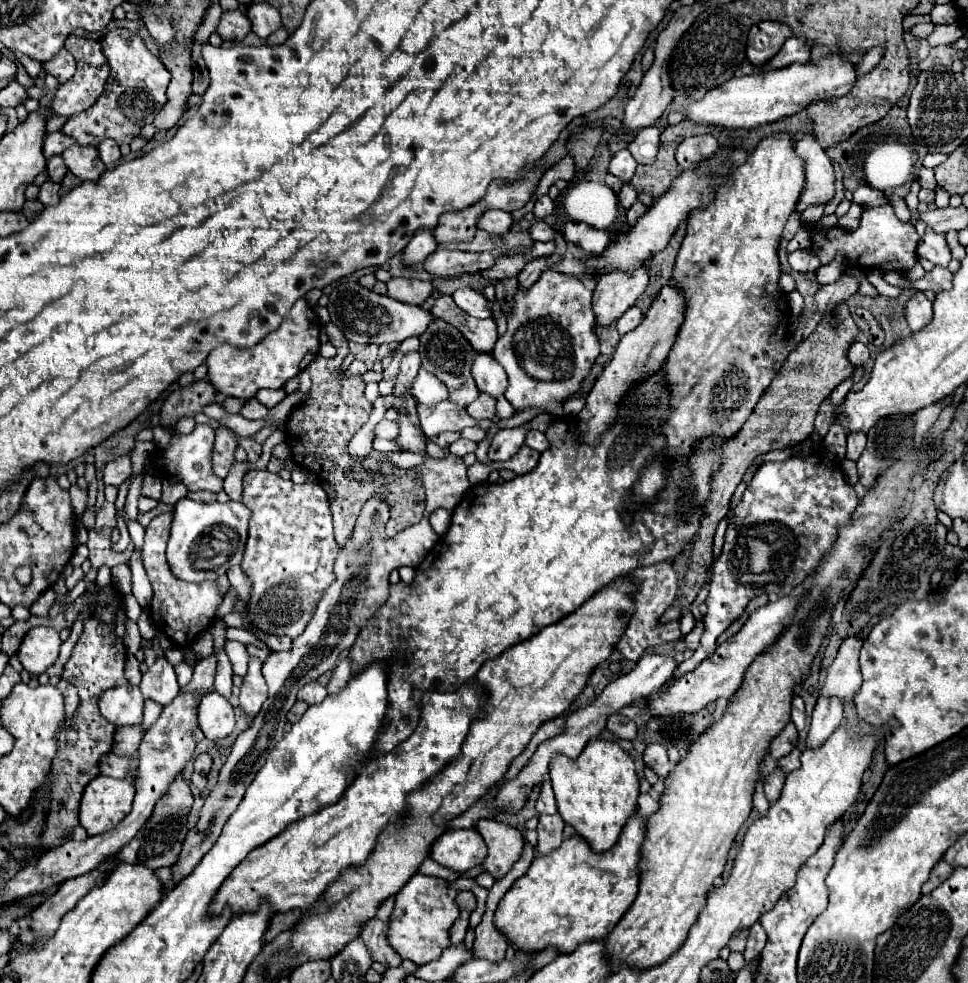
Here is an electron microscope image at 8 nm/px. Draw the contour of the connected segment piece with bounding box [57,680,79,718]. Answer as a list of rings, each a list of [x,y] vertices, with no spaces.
[[[59,680],[57,684],[57,690],[63,694],[65,698],[65,714],[67,718],[71,718],[79,706],[79,696],[77,696],[77,690],[67,682],[67,680]]]

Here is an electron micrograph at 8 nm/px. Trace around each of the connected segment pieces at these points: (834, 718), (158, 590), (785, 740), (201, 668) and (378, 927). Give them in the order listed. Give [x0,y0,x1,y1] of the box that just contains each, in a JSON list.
[[807,698,843,748],[143,512,223,646],[769,722,797,760],[183,654,217,694],[361,898,403,966]]

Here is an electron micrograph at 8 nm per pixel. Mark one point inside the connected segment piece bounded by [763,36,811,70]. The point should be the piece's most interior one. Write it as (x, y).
(794, 50)

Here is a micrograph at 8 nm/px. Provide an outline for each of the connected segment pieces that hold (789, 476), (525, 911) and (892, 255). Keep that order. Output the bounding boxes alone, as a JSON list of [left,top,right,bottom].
[[673,456,859,680],[495,814,647,954],[805,204,919,276]]

